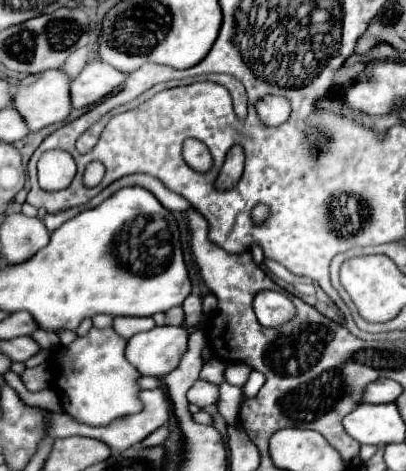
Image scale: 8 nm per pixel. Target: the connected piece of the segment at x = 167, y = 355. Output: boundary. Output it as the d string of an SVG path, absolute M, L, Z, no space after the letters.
M154 326L148 332L140 332L132 336L126 344L126 358L140 372L140 376L164 376L176 368L180 356L186 352L188 330L184 326Z

